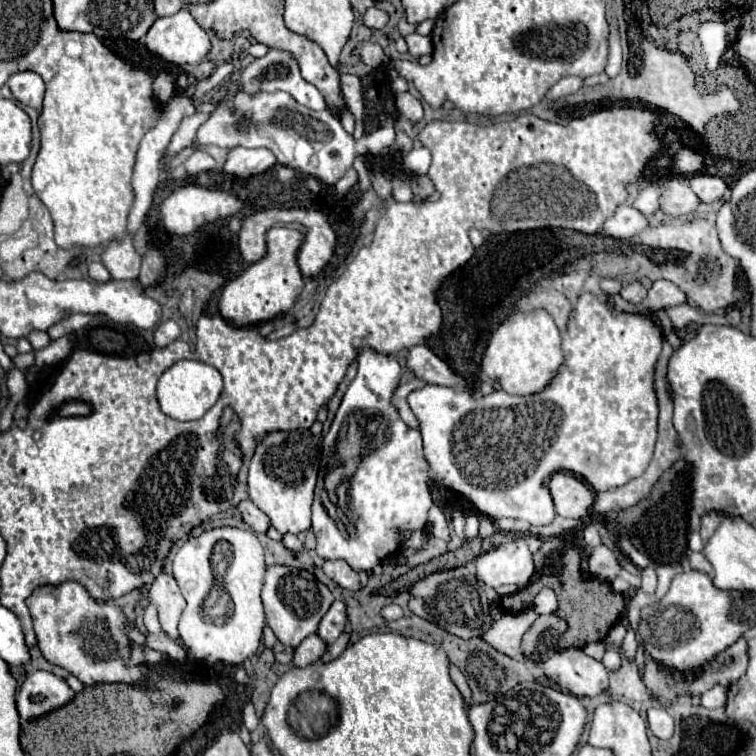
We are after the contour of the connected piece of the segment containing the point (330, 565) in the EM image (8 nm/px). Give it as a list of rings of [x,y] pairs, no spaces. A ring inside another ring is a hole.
[[[336,559],[336,561],[324,561],[324,573],[332,581],[336,581],[342,589],[356,591],[356,589],[362,587],[360,585],[360,573],[356,573],[346,561],[340,561],[340,559]],[[356,581],[358,581],[358,585],[356,585]]]

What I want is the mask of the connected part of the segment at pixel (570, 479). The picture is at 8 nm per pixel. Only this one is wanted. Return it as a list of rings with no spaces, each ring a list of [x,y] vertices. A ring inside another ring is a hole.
[[[558,471],[550,477],[548,483],[550,495],[554,499],[554,507],[556,513],[560,517],[572,517],[572,519],[582,519],[584,515],[588,515],[588,509],[592,507],[594,495],[592,491],[580,481],[576,479],[572,473],[566,471]]]

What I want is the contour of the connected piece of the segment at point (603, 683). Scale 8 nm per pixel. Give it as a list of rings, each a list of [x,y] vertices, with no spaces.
[[[582,649],[558,651],[551,658],[533,662],[562,689],[576,697],[596,697],[608,689],[608,671]]]

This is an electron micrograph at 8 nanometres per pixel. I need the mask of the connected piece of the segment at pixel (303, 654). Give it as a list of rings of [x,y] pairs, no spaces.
[[[310,635],[298,645],[298,649],[294,653],[294,665],[308,667],[310,663],[316,663],[326,653],[326,649],[328,649],[328,645],[318,635]]]

